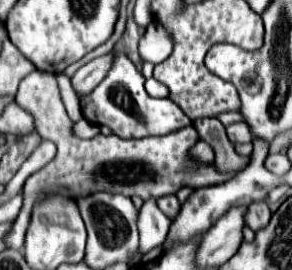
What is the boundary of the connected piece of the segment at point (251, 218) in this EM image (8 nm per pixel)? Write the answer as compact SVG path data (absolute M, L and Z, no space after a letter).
M264 200L248 206L248 226L252 230L264 228L268 224L268 220L270 220L270 210L268 210L268 204Z

